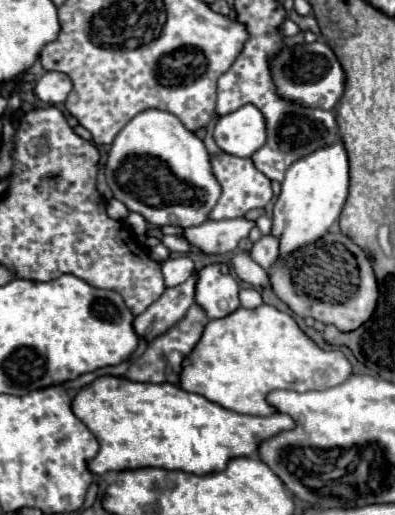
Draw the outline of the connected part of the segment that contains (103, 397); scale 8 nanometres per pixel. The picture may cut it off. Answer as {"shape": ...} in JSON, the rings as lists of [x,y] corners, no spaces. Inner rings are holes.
{"shape":[[[99,376],[79,388],[71,408],[99,442],[97,456],[87,462],[93,474],[135,468],[165,468],[189,474],[219,472],[231,458],[253,456],[259,442],[295,428],[287,414],[237,414],[175,384],[135,384],[117,376]]]}

